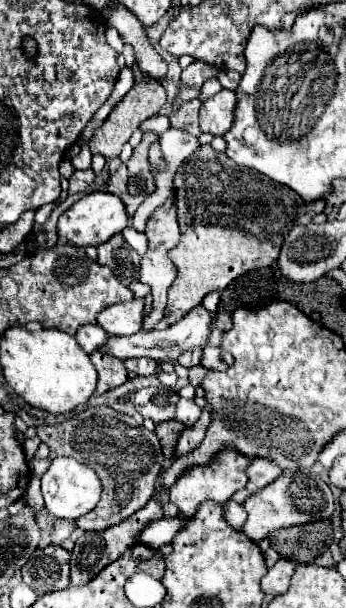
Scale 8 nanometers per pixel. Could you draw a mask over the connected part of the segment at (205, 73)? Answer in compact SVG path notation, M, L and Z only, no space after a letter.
M192 61L184 71L182 71L182 85L180 85L180 99L178 101L186 101L186 99L194 99L200 93L200 87L204 81L218 77L218 67L212 67L210 63L200 63L200 61Z

